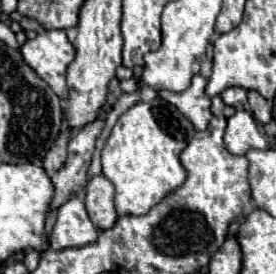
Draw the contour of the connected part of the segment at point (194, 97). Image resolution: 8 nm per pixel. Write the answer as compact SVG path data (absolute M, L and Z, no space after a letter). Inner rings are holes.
M195 74L189 88L183 92L167 92L159 90L159 96L179 108L183 116L187 116L197 130L207 128L209 120L213 118L211 114L211 98L205 94L207 78L201 74Z

